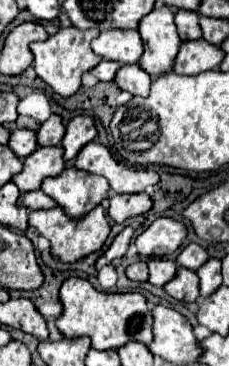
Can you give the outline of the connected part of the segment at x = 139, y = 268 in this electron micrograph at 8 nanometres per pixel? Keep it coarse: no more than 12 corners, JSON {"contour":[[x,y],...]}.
{"contour":[[134,262],[126,268],[126,276],[136,282],[148,280],[146,262]]}

